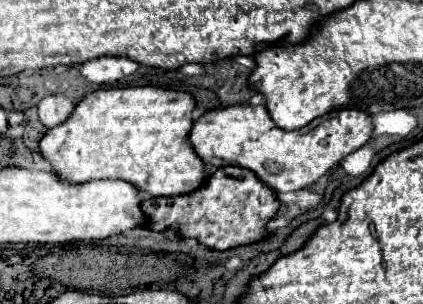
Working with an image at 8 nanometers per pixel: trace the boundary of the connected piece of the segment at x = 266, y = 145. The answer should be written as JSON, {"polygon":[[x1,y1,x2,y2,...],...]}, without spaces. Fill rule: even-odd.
{"polygon":[[228,106,216,108,202,114,190,132,190,144,196,154,210,166,242,166,252,170,264,184,276,192,298,192,324,174,328,174,342,158,350,152,362,148,374,132,372,116,356,110,342,108,332,118,314,120,314,126,304,126,300,130,282,130,278,128,264,106]]}

